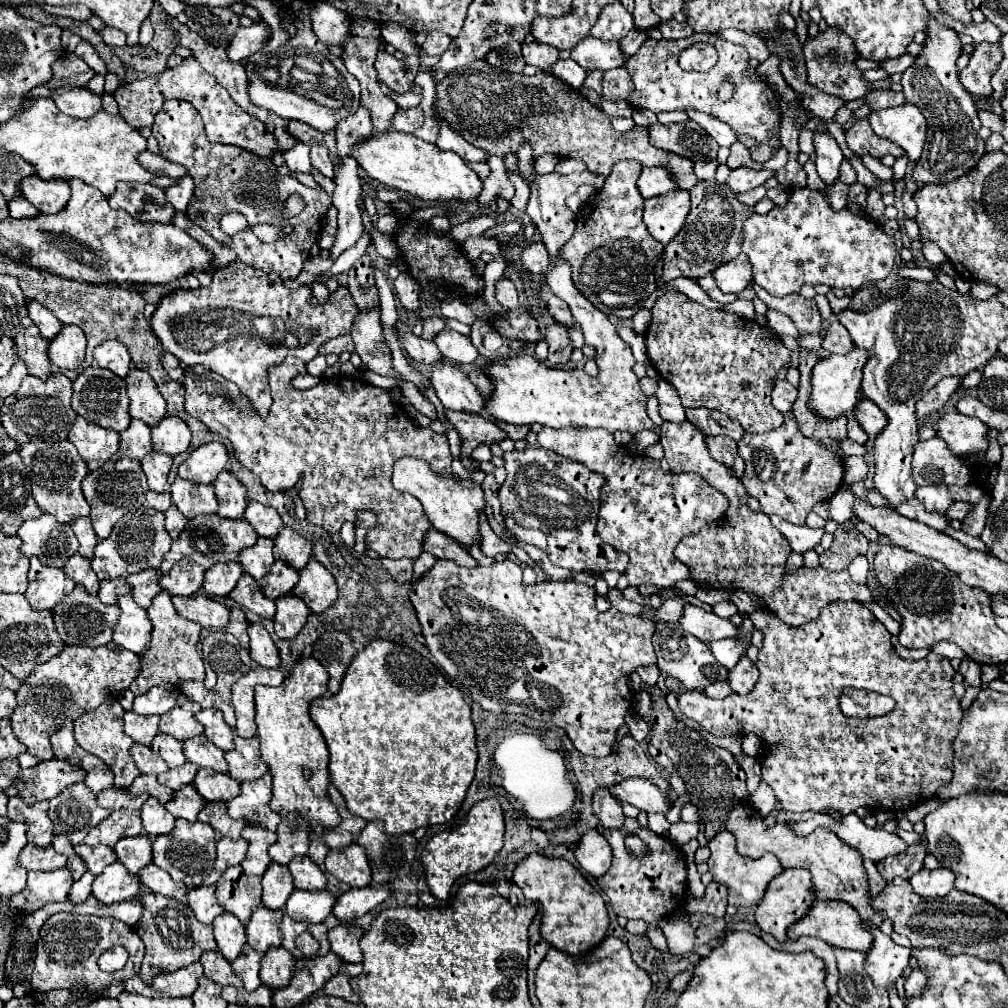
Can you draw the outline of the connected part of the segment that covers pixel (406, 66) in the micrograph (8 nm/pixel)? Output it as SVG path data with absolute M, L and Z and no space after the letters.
M380 38L376 64L374 64L378 78L394 94L406 94L414 82L416 72L418 72L420 58L418 56L406 56L404 60L398 60L386 52L384 44L386 44L385 41Z

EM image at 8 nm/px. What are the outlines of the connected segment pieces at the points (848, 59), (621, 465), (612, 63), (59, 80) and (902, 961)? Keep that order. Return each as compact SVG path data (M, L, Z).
M828 28L826 32L820 32L816 38L808 40L804 44L804 56L806 56L806 72L808 72L808 84L822 90L824 94L830 96L838 96L842 100L858 100L864 98L866 90L871 89L889 89L890 80L878 82L866 82L862 80L862 72L854 66L856 50L854 50L854 42L846 36L840 34L840 30L832 30Z
M544 426L538 432L538 446L580 462L606 478L600 490L598 534L606 544L630 556L626 568L630 586L654 584L658 588L670 588L682 580L692 580L690 566L674 558L674 548L682 538L698 534L704 526L726 522L730 502L722 492L704 482L700 474L664 472L658 460L618 446L608 430L576 426L554 430Z
M584 38L572 50L570 56L584 68L584 70L612 70L622 66L622 52L618 42L604 42L600 38Z
M64 54L52 64L52 78L40 86L34 86L30 90L32 96L50 96L54 90L62 86L76 86L82 88L90 82L94 76L94 70L76 54Z
M874 928L872 934L874 934L874 944L866 954L864 970L876 986L882 988L894 986L896 980L902 976L902 970L908 966L910 950L894 944L890 936L884 936L878 928Z

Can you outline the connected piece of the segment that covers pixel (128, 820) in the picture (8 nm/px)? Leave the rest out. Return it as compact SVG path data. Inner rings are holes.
M116 810L104 822L100 822L94 830L88 832L88 836L84 838L84 844L114 846L118 840L126 836L138 836L138 834L142 834L140 814L132 810Z

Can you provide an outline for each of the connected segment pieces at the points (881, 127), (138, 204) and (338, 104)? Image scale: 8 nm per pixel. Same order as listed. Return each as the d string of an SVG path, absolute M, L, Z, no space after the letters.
M914 104L874 110L870 124L880 138L888 138L904 148L910 160L916 162L920 158L926 140L926 118Z
M118 182L116 192L108 198L108 204L114 210L124 208L140 222L170 224L174 216L174 208L166 200L164 190L142 182Z
M300 26L296 36L290 38L286 44L278 46L276 50L264 54L264 52L256 52L248 58L246 62L246 74L248 74L248 94L250 100L256 106L268 108L274 114L278 114L280 118L286 120L300 120L306 122L310 126L314 126L320 132L330 132L336 128L336 124L340 120L344 120L348 114L354 114L356 108L360 106L360 84L358 78L352 76L346 68L344 68L344 60L340 56L334 56L318 38L316 34L308 28L308 26Z

